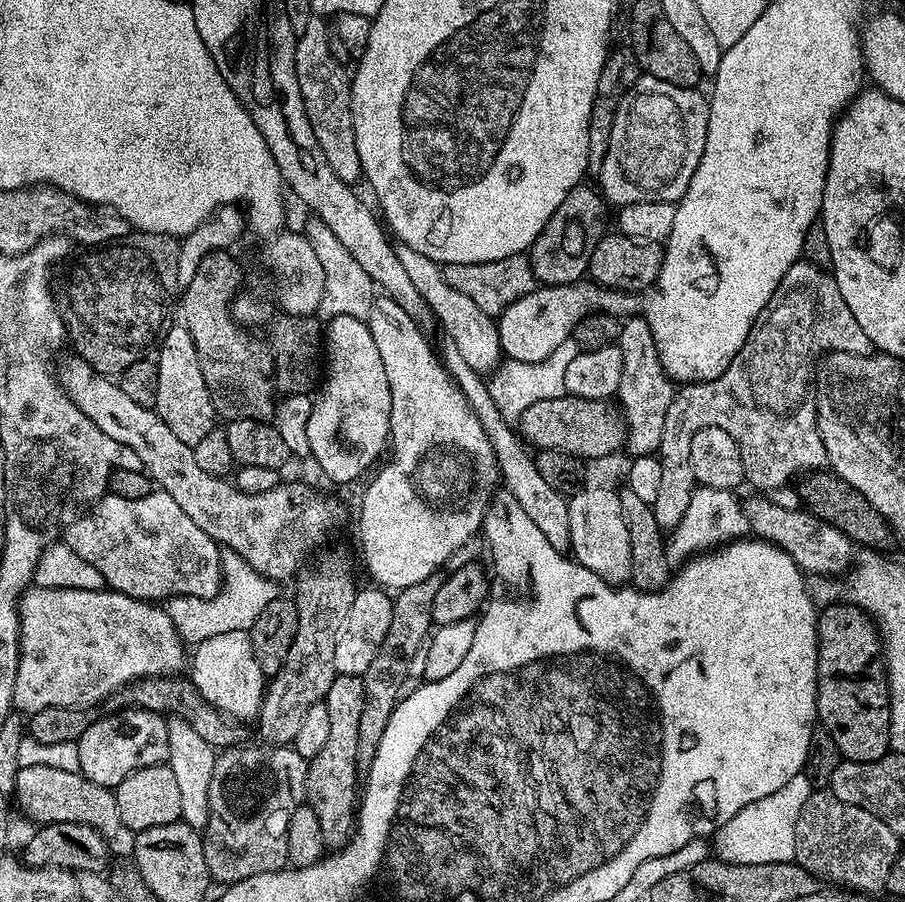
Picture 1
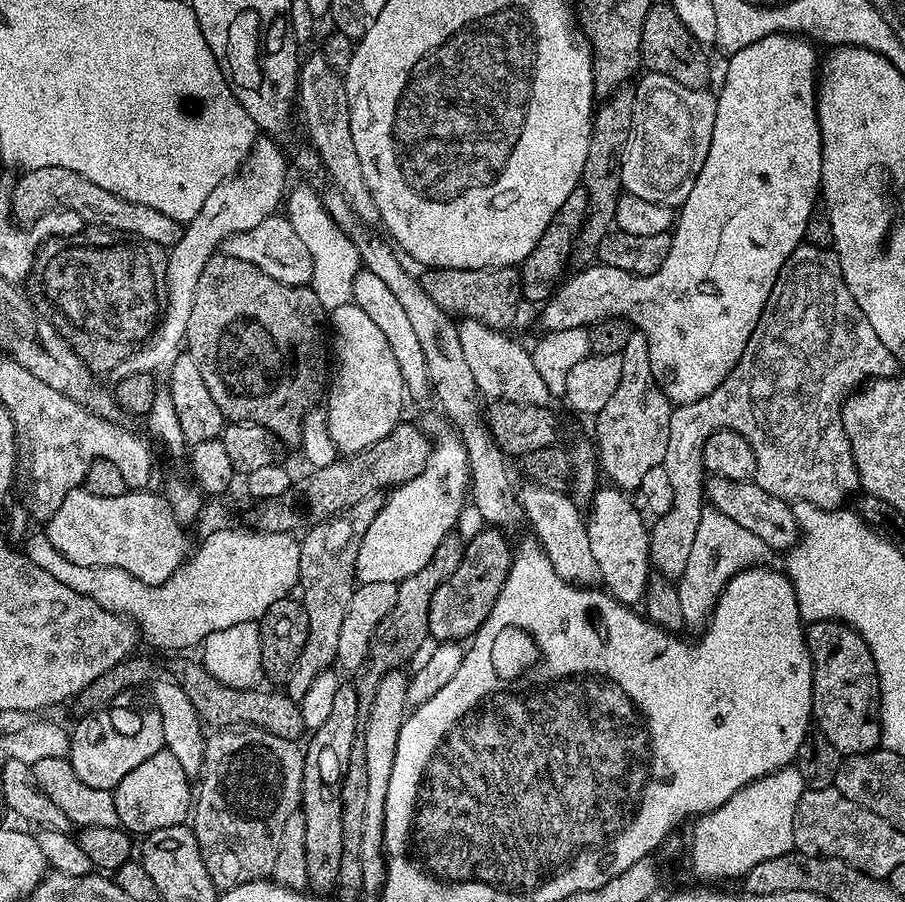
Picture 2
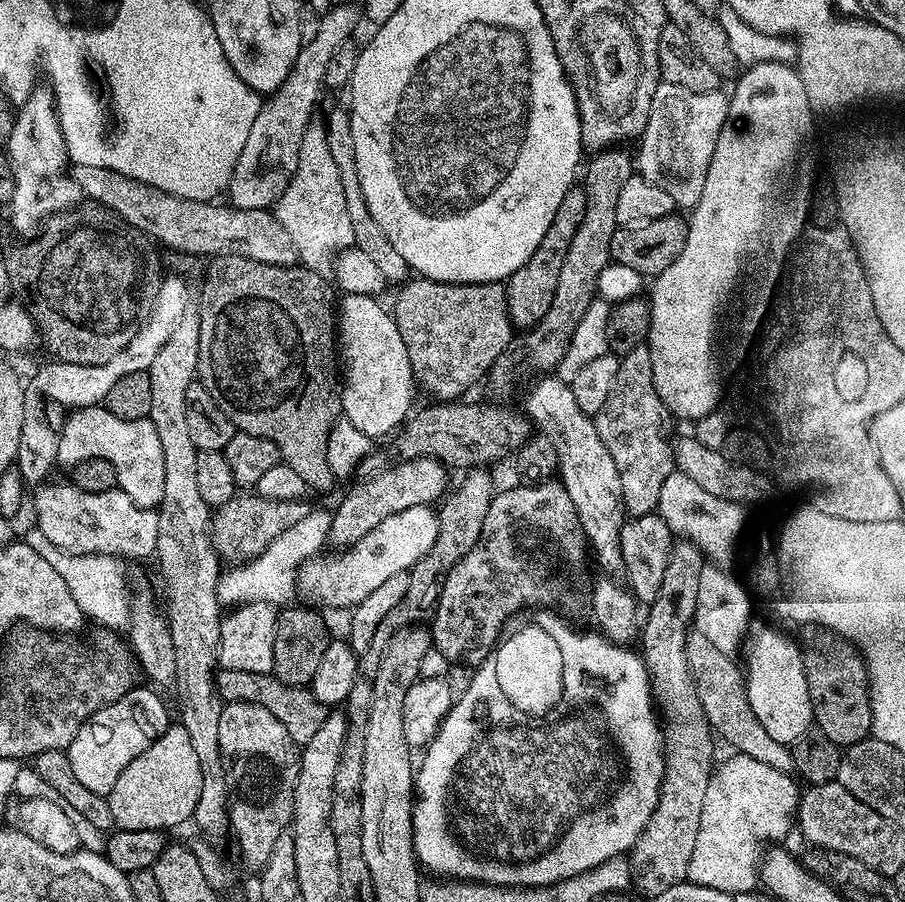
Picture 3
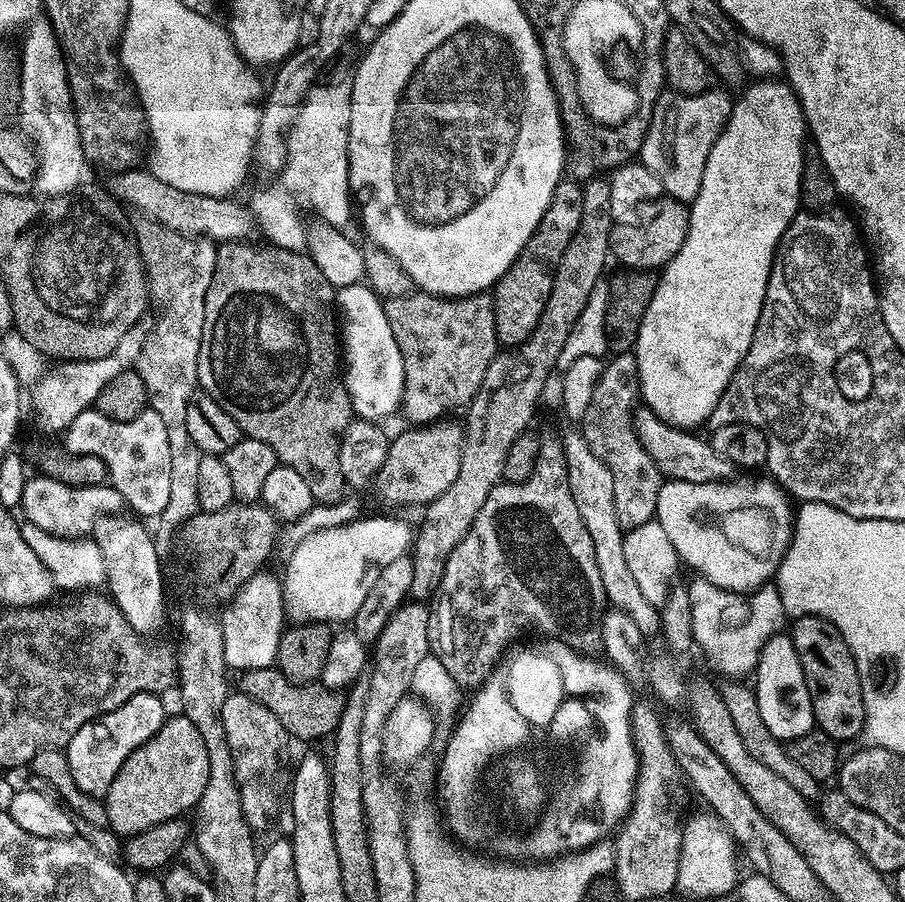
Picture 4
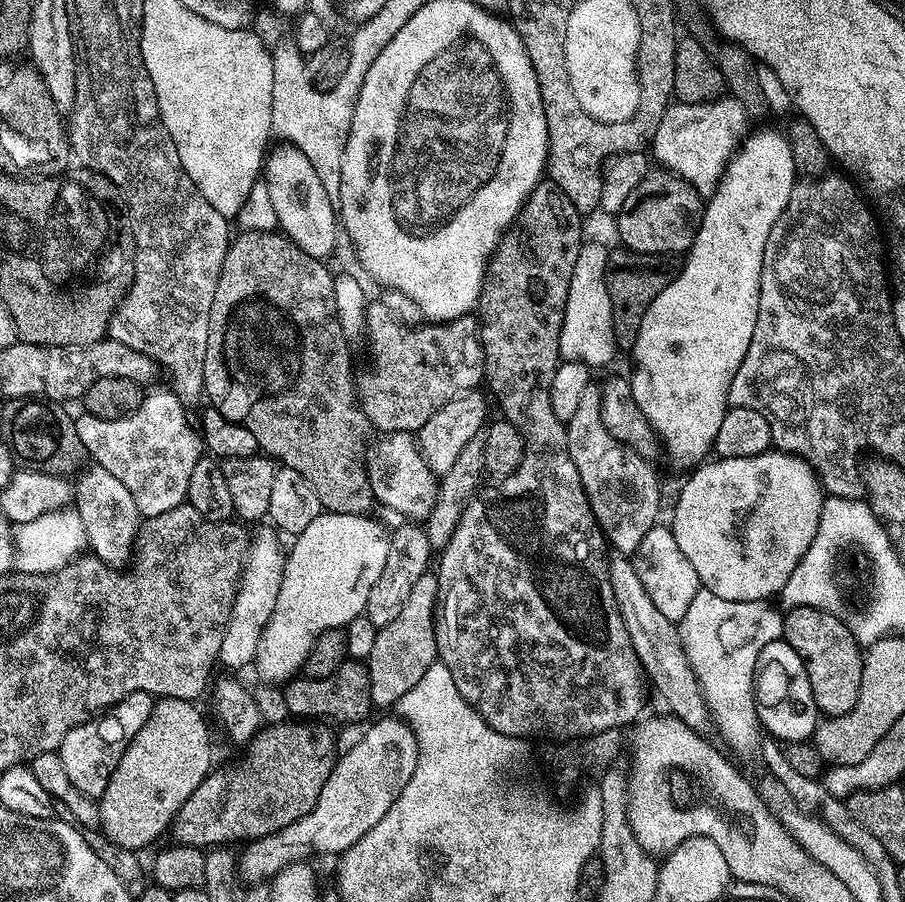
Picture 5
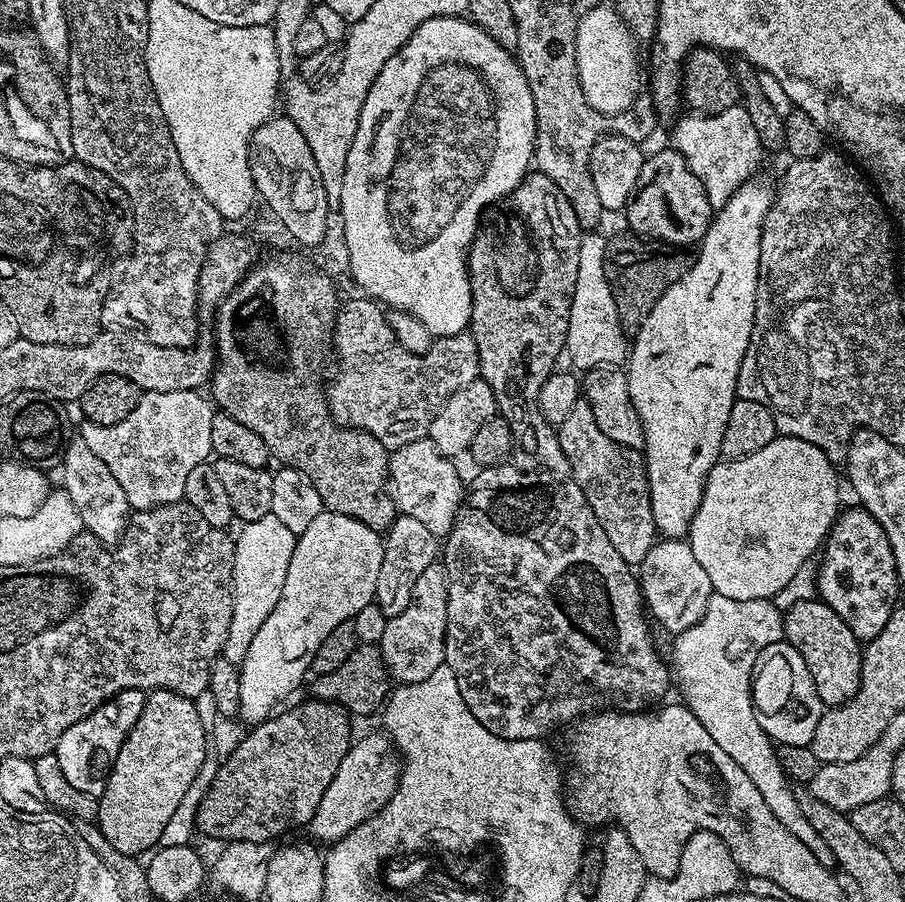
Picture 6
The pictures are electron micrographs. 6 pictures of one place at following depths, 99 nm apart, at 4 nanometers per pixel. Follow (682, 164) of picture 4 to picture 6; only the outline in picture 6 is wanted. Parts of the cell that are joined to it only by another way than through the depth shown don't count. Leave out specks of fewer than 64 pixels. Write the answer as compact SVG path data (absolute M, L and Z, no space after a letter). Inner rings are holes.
M740 104L721 112L687 115L681 115L675 121L677 124L672 132L671 147L680 152L682 158L686 158L690 170L694 170L694 174L702 182L710 206L719 210L739 190L740 185L755 173L752 171L760 164L762 147L758 130L754 130L754 125L750 123L750 114L746 114Z

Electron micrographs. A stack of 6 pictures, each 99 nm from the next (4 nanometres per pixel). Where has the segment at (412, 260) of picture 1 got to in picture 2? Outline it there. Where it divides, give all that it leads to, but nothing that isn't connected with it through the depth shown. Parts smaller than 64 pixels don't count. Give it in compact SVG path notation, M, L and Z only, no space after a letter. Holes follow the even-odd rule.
M467 318L457 323L456 329L458 342L462 342L466 363L474 373L474 382L481 397L492 402L505 400L511 404L543 405L553 399L552 391L546 386L542 374L538 374L536 363L532 360L532 352L524 349L518 341L511 340L503 331Z

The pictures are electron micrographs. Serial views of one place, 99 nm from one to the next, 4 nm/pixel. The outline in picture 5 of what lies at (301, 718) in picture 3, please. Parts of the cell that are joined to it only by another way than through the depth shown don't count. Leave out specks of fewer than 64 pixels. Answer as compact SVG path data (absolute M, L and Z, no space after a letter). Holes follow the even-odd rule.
M345 662L339 664L326 678L310 680L307 678L293 678L283 685L284 704L288 707L289 717L303 718L308 722L328 722L324 720L333 720L336 724L352 724L355 720L360 720L368 711L373 711L374 705L370 698L370 678L368 669L360 662Z

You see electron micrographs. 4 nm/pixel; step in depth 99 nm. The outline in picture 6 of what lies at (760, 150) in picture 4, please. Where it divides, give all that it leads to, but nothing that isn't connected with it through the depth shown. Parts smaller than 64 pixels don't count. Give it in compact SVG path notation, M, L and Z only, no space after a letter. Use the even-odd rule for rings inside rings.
M757 178L749 179L740 185L739 190L731 196L724 207L713 215L712 222L708 226L708 233L698 245L700 253L688 265L688 272L650 310L646 322L637 330L634 339L630 344L630 355L626 361L626 375L628 378L628 389L634 410L638 410L638 418L642 422L644 431L644 447L642 455L644 468L648 472L648 489L650 490L650 510L654 514L656 531L661 537L670 540L682 540L687 537L688 528L692 524L694 514L702 502L702 494L706 486L708 471L721 459L720 447L722 446L722 434L726 434L726 422L730 422L730 410L738 399L736 394L736 383L738 382L738 370L742 366L742 358L748 349L750 334L754 326L754 306L756 305L756 291L758 290L758 274L760 273L760 239L762 238L762 226L768 213L768 207L772 205L773 189L767 188Z

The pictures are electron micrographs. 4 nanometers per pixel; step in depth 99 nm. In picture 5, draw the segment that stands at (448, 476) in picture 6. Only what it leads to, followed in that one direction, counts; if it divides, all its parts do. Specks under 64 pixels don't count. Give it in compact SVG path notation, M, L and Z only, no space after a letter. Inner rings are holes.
M389 432L387 434L381 435L379 437L381 440L377 442L376 445L371 445L370 451L366 456L366 469L368 471L368 481L370 482L370 486L372 487L372 495L374 497L375 503L385 504L386 507L389 508L392 512L397 512L398 515L404 516L400 518L407 518L412 522L423 522L428 519L428 515L430 514L430 510L434 506L434 502L436 501L436 493L438 491L438 482L435 476L435 473L432 473L428 469L428 464L420 457L420 451L418 449L417 441L414 439L413 433L410 432Z

